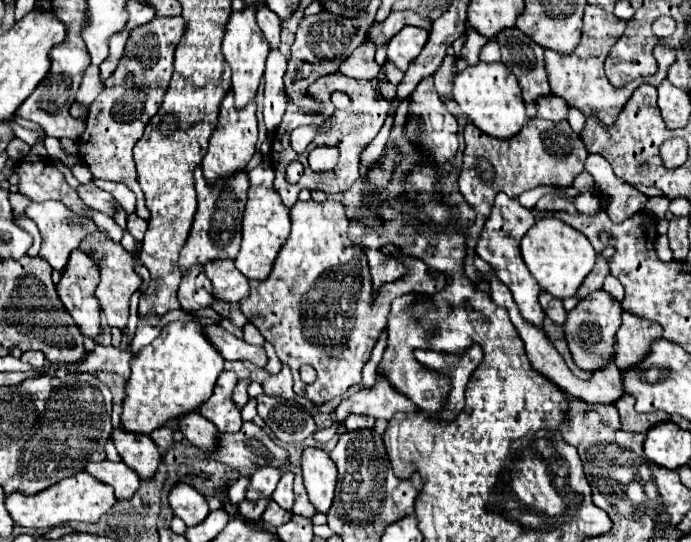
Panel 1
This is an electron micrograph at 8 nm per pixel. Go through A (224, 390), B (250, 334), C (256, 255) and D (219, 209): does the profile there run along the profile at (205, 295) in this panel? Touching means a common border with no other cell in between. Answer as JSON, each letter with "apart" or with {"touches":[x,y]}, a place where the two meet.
{"A":"apart","B":"apart","C":"apart","D":{"touches":[193,266]}}

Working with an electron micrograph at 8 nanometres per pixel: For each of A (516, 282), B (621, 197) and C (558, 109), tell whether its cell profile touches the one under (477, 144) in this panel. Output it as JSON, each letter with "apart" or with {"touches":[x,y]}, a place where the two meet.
{"A":{"touches":[495,198]},"B":{"touches":[584,161]},"C":{"touches":[551,120]}}

